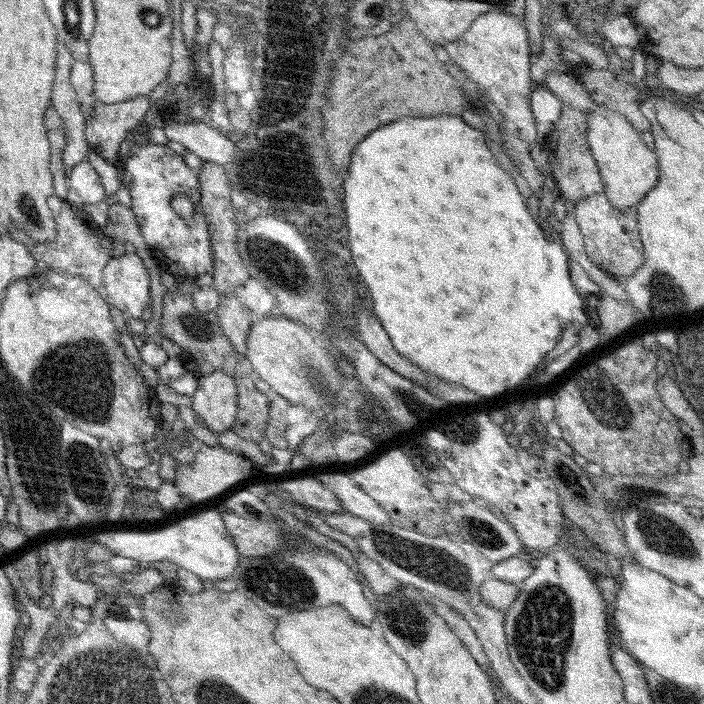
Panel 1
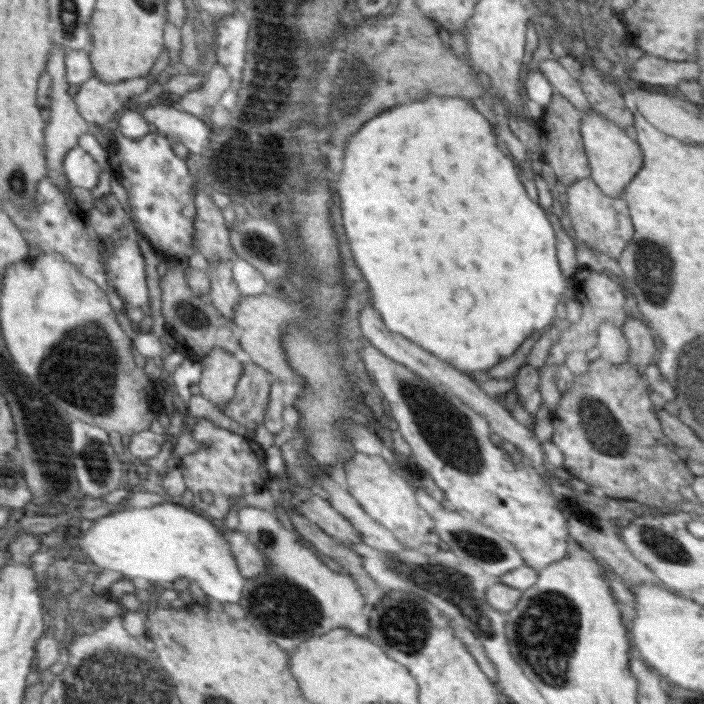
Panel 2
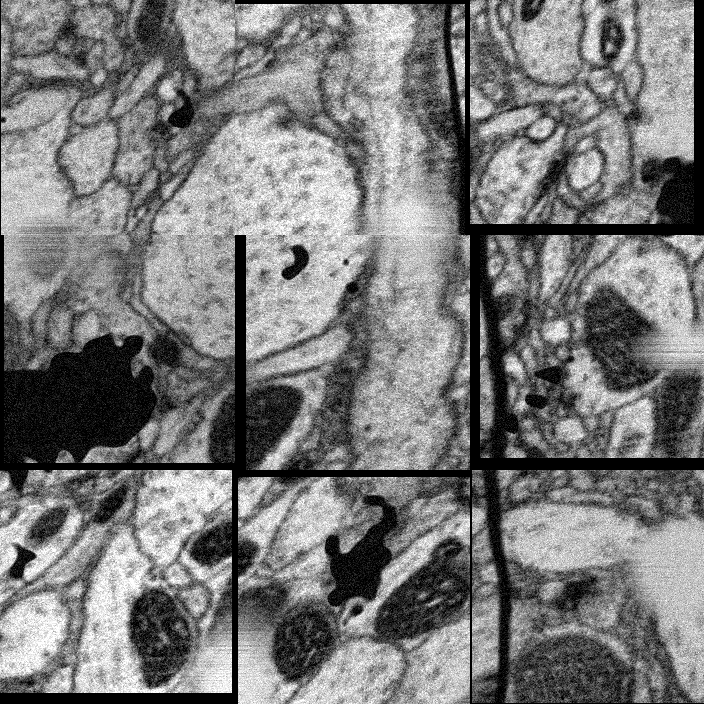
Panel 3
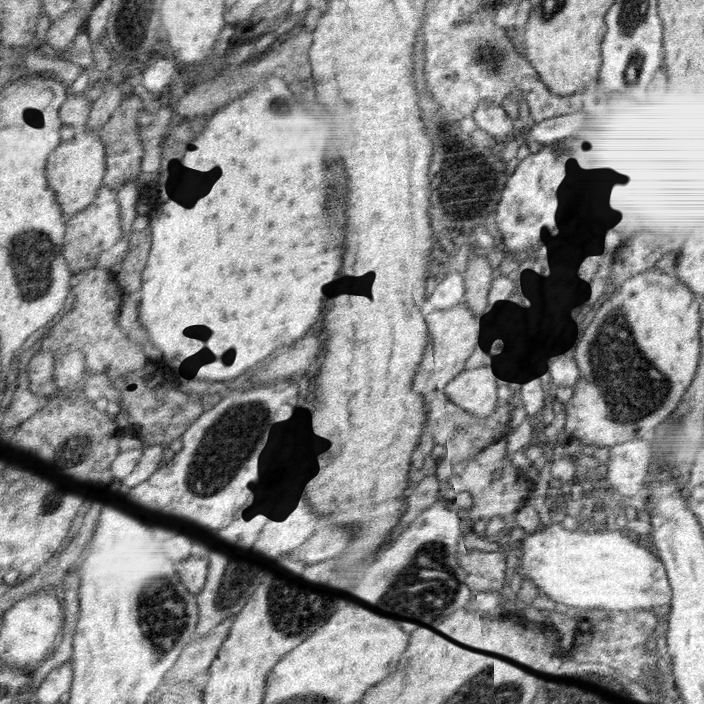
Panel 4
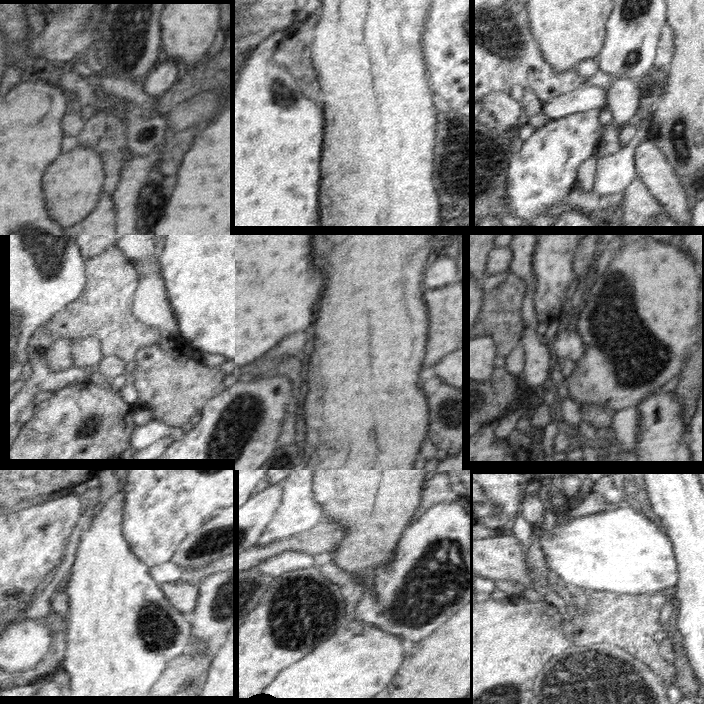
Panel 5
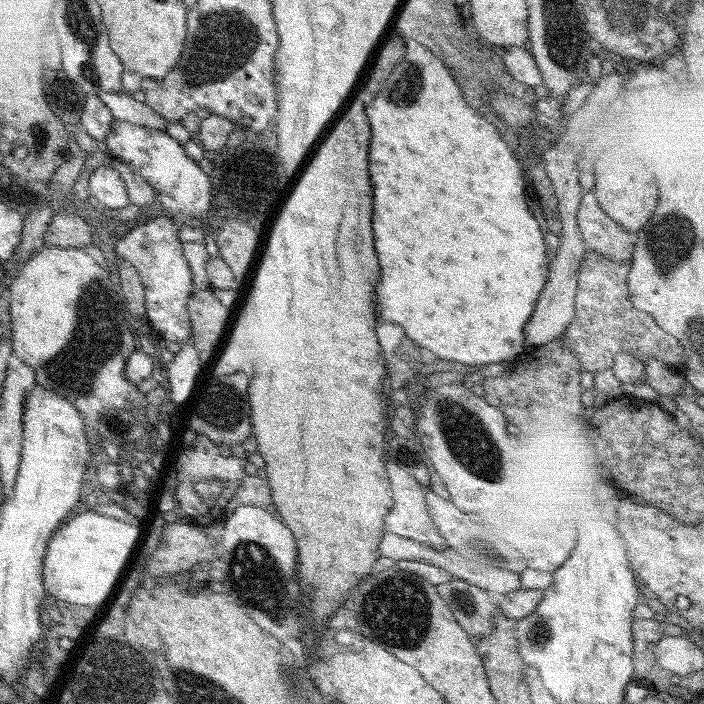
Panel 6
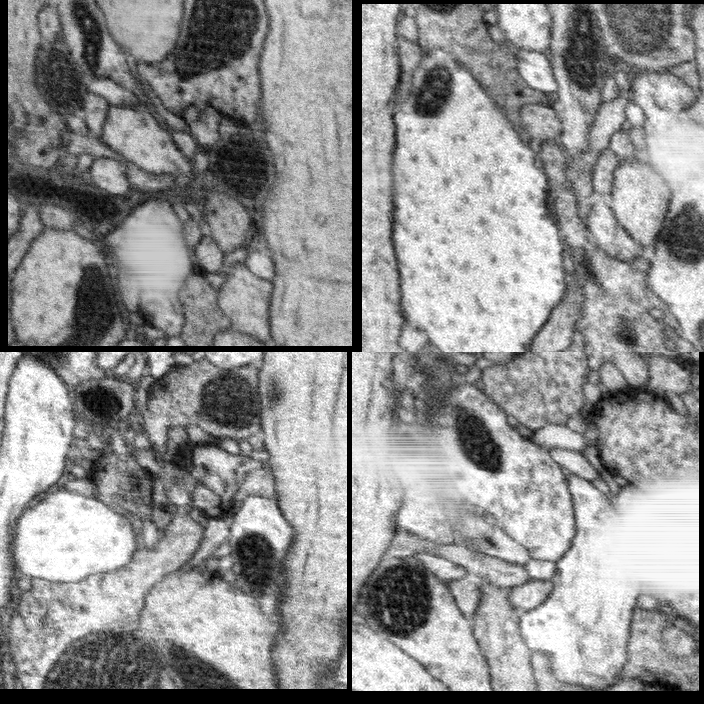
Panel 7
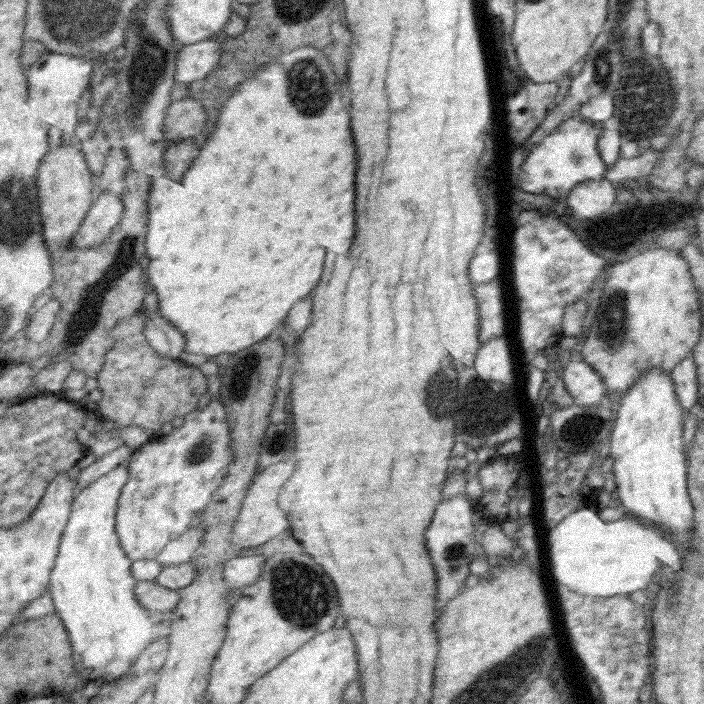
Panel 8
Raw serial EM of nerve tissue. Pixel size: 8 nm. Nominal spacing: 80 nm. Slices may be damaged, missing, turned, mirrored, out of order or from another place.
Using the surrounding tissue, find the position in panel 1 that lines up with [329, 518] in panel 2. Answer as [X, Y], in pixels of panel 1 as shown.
[326, 500]

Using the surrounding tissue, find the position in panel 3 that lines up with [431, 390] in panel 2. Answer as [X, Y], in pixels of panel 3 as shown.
[272, 387]

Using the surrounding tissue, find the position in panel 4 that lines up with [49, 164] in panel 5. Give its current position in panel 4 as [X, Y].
[49, 158]

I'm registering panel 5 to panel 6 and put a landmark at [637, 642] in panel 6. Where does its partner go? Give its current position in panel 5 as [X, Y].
[60, 635]

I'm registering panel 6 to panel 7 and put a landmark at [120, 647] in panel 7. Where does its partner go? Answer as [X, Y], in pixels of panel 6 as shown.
[107, 653]

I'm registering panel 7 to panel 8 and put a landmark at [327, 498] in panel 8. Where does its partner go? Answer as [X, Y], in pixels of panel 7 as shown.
[368, 497]

